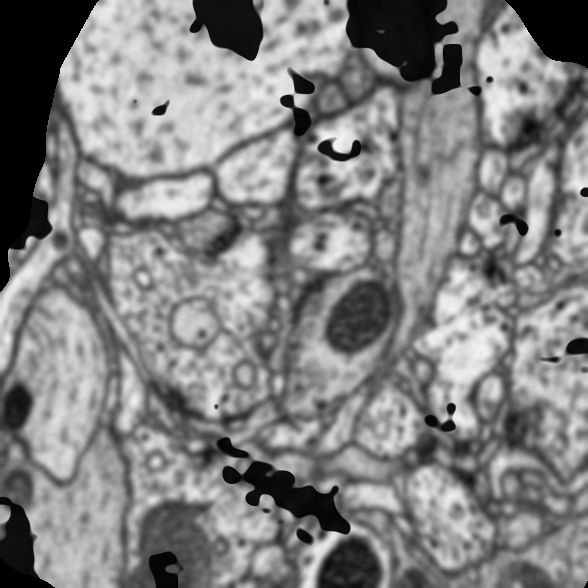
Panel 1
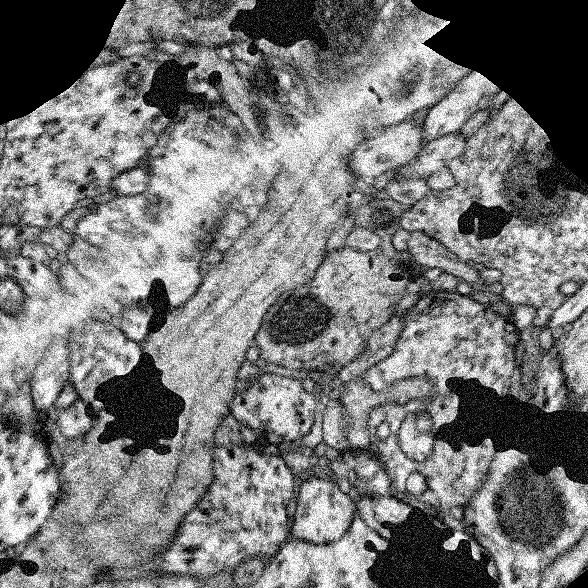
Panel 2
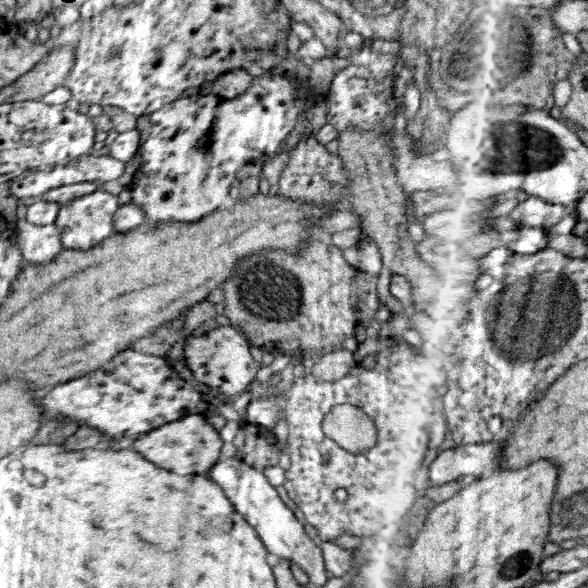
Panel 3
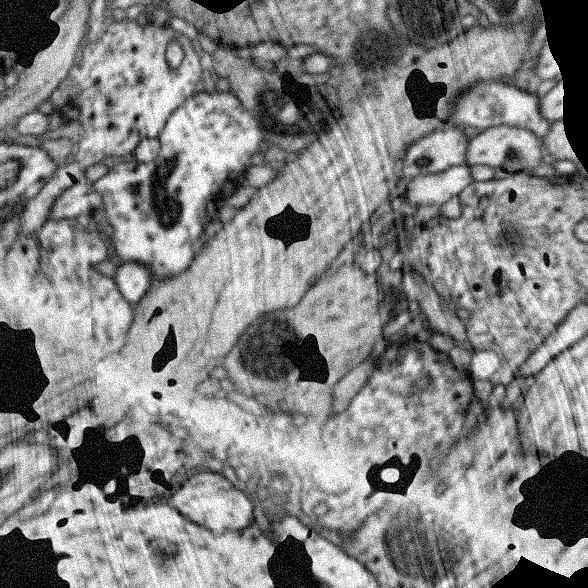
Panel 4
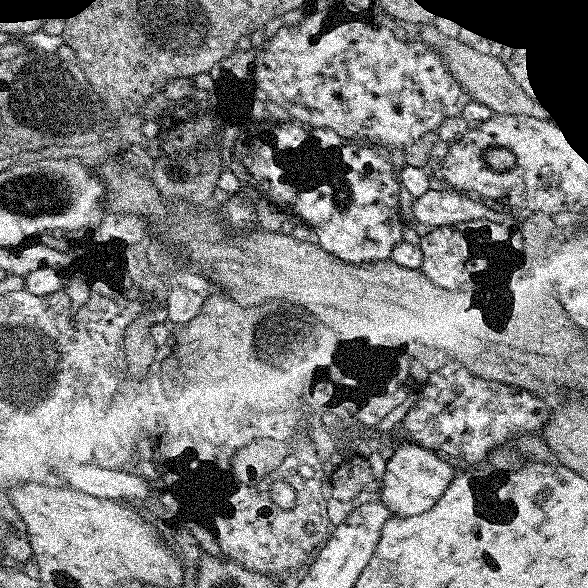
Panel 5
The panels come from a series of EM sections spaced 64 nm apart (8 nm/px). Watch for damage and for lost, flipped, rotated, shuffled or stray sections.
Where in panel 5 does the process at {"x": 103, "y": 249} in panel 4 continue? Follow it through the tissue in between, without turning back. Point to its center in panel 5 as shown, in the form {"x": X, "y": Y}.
{"x": 440, "y": 208}

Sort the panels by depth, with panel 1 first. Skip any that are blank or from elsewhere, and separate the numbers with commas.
1, 3, 5, 2, 4

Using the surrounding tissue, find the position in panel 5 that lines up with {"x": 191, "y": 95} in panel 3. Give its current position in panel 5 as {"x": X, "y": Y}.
{"x": 355, "y": 145}

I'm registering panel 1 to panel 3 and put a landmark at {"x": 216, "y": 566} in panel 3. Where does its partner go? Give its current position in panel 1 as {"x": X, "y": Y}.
{"x": 128, "y": 122}

